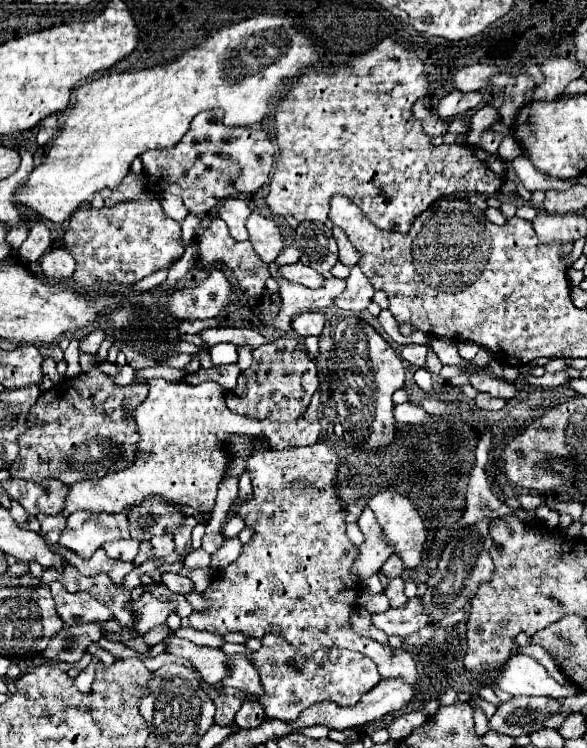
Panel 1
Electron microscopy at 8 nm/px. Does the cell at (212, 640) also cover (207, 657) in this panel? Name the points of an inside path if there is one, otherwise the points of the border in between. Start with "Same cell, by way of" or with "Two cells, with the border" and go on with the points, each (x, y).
Two cells, with the border (173, 632), (178, 638), (189, 640), (194, 644), (221, 649)

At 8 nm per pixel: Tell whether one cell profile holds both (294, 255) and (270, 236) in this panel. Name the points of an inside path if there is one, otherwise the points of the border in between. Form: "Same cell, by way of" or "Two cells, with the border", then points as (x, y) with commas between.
Two cells, with the border (274, 266), (274, 262), (276, 258), (281, 254), (281, 251), (283, 250), (285, 244)

